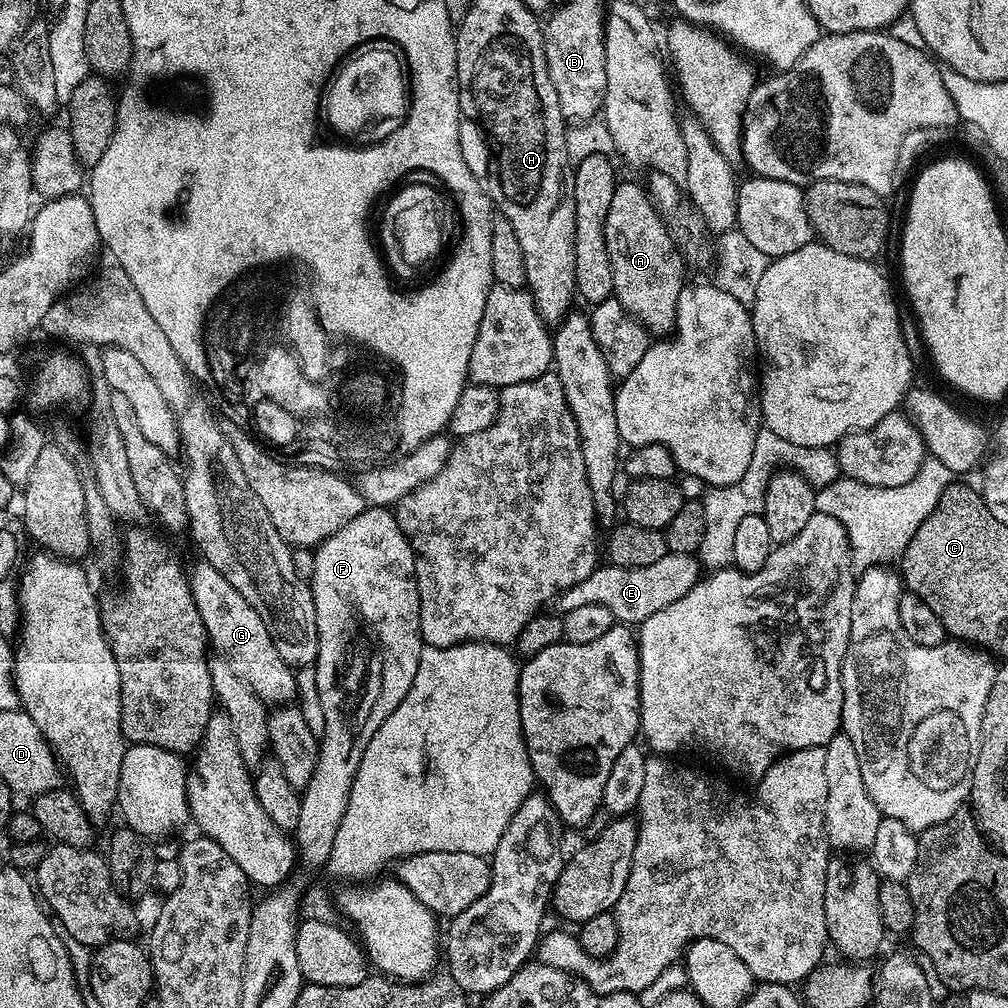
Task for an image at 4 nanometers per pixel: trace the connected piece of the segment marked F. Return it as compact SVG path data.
M375 506L365 507L358 518L350 518L342 530L330 534L314 552L314 570L310 577L310 587L314 598L314 610L316 611L316 625L318 626L318 654L314 665L317 674L318 698L321 699L322 712L325 714L325 730L320 740L320 757L318 766L310 778L310 782L299 793L300 809L298 810L298 826L294 833L294 847L301 865L308 868L320 868L329 863L334 850L334 838L338 838L338 826L342 826L342 814L346 814L346 806L350 798L350 790L354 786L354 778L358 774L358 766L362 762L362 754L366 754L366 746L370 746L370 738L378 734L378 726L390 718L392 711L401 704L414 682L414 674L418 674L418 662L420 651L426 647L420 638L420 591L416 585L416 556L412 553L410 542L404 536L404 532L398 526L396 517L391 507L378 508Z

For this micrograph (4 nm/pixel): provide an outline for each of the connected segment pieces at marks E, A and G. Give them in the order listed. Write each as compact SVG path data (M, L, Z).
M668 551L658 562L637 568L619 568L613 564L598 566L582 582L570 586L556 597L554 604L561 613L578 606L606 606L617 621L629 626L639 626L650 614L658 614L670 602L678 602L702 578L702 565L695 555L687 556Z
M617 183L606 214L606 254L610 254L610 270L614 270L614 299L622 302L653 337L667 337L676 326L678 294L682 294L686 283L686 261L643 183Z
M199 562L187 573L188 585L192 591L198 612L208 631L208 638L213 649L226 662L230 662L230 670L258 694L258 698L268 706L288 706L297 699L296 675L292 665L285 662L282 654L278 654L278 646L274 646L270 630L266 630L266 622L258 618L258 610L230 586L214 566L207 562Z

